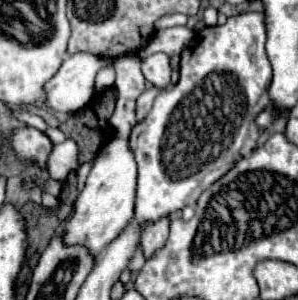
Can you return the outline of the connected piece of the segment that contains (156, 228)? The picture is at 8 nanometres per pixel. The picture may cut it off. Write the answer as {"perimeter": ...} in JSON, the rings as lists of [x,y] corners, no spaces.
{"perimeter":[[[161,219],[157,223],[143,225],[141,247],[143,247],[145,257],[153,257],[155,251],[165,245],[167,237],[169,237],[169,219]]]}

